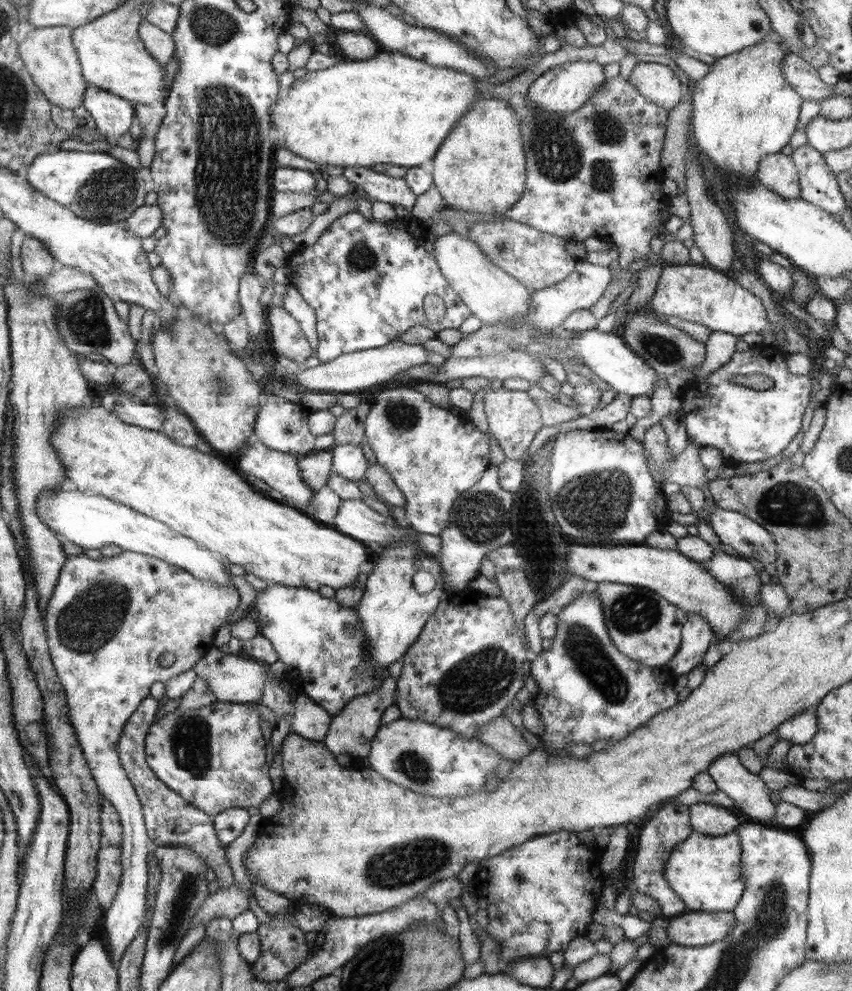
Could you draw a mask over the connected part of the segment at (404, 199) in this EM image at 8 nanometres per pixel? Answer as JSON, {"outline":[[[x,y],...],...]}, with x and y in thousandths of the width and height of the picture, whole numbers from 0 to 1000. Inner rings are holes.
{"outline":[[[405,169],[403,177],[412,184],[417,192],[430,194],[434,203],[455,205],[460,208],[472,207],[481,213],[488,206],[486,196],[473,180],[460,180],[454,176],[446,176],[434,169]]]}

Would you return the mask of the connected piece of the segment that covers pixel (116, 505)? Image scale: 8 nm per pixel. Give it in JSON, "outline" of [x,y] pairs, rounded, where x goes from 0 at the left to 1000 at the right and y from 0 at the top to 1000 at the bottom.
{"outline":[[[79,486],[65,495],[49,497],[41,510],[45,511],[46,524],[61,535],[61,538],[66,538],[70,548],[80,545],[85,550],[94,551],[99,557],[135,550],[143,556],[162,557],[202,568],[202,571],[224,576],[230,583],[262,592],[276,592],[263,576],[265,568],[261,569],[251,564],[249,556],[235,551],[230,545],[202,536],[201,532],[195,531],[187,524],[180,524],[164,516],[155,515],[155,512],[146,511],[146,508],[136,507],[122,499],[100,497],[88,492],[87,488]]]}

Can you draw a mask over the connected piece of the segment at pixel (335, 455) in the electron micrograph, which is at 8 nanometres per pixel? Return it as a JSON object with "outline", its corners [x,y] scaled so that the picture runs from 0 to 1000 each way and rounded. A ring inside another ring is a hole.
{"outline":[[[399,448],[387,453],[392,475],[411,485],[427,486],[434,466],[420,449]]]}

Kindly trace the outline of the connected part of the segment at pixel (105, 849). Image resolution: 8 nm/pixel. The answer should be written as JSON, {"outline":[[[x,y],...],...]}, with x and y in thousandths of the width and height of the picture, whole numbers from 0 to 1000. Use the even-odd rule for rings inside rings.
{"outline":[[[120,854],[114,862],[114,880],[110,885],[110,904],[115,906],[117,914],[124,919],[134,911],[144,874],[142,871],[142,857],[137,854]]]}

